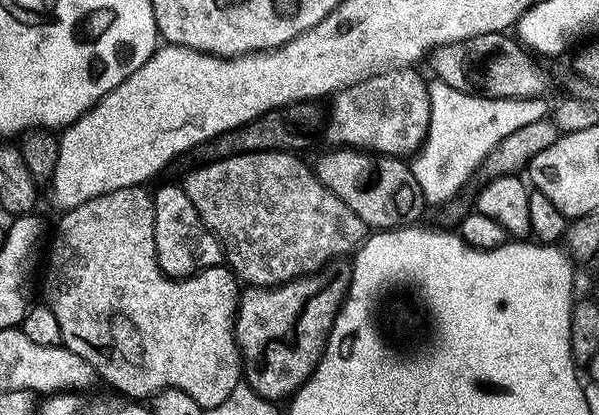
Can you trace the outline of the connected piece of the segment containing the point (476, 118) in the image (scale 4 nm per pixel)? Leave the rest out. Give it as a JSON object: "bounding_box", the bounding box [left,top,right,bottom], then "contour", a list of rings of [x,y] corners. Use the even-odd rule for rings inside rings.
{"bounding_box":[411,81,547,204],"contour":[[[434,81],[429,86],[429,127],[421,149],[412,155],[411,165],[413,175],[421,189],[421,195],[426,203],[444,204],[454,201],[457,194],[465,186],[465,180],[471,174],[477,174],[481,161],[503,140],[503,136],[511,136],[518,128],[527,124],[535,124],[539,119],[546,117],[547,104],[545,98],[480,98],[477,94],[464,94],[448,86],[446,82]]]}

